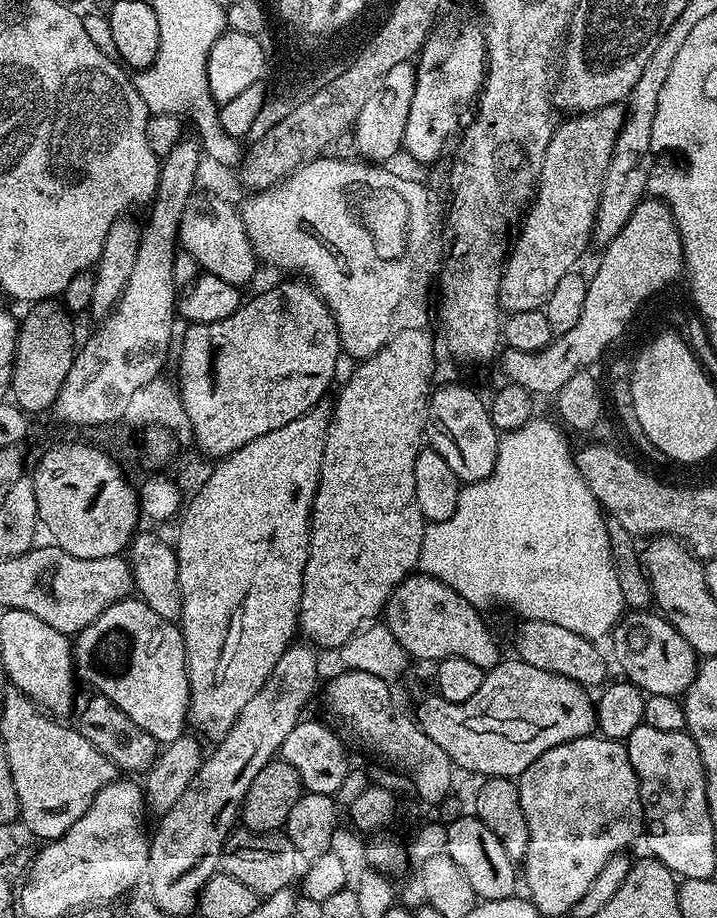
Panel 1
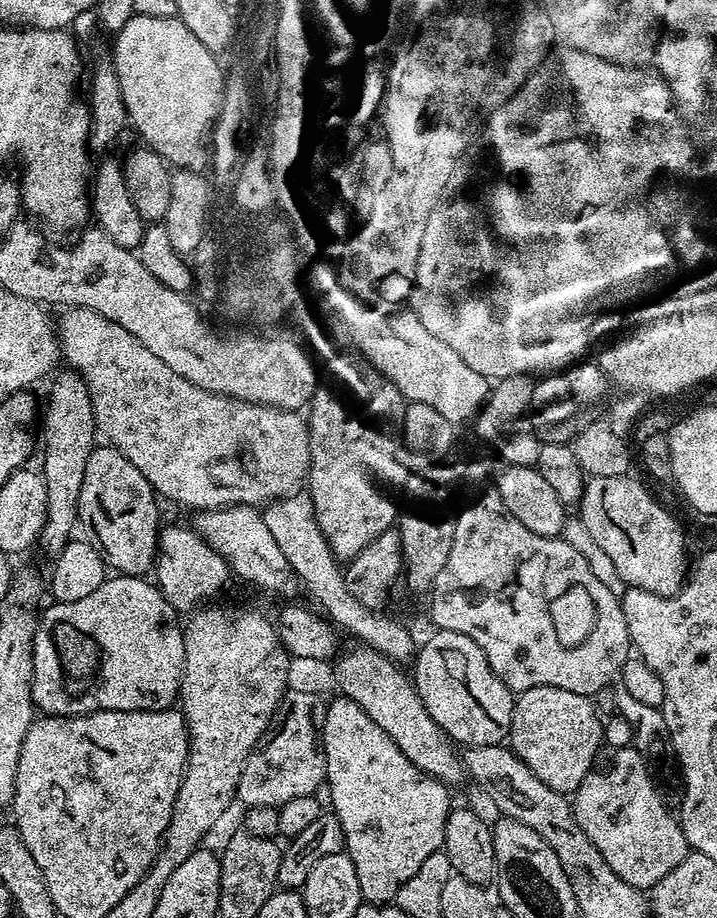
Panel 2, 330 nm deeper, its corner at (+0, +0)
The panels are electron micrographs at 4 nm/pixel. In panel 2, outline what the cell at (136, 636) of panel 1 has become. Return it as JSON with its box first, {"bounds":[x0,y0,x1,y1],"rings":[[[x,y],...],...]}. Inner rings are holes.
{"bounds":[32,574,184,713],"rings":[[[112,574],[87,598],[49,605],[38,616],[32,659],[32,702],[41,713],[141,712],[177,703],[184,669],[182,620],[151,579]]]}

